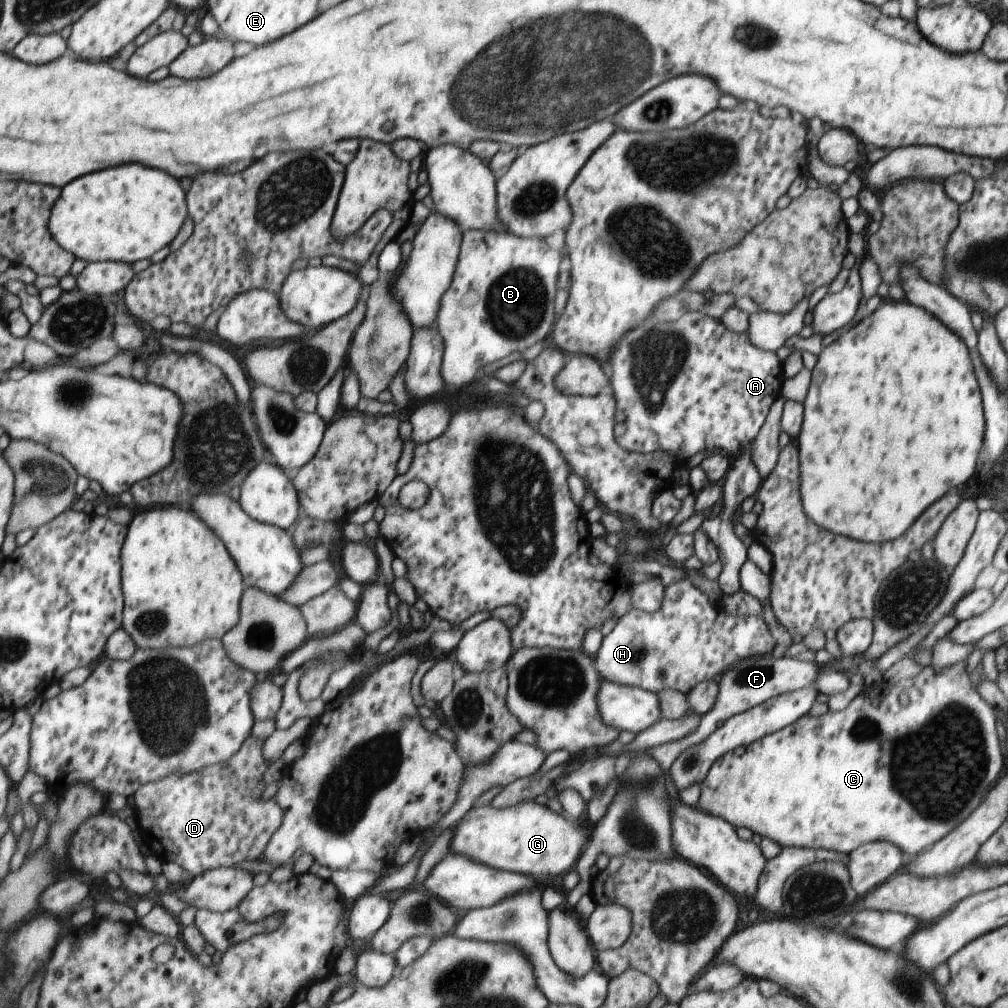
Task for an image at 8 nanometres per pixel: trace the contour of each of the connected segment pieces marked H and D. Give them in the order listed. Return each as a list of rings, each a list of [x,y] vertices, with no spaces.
[[[688,579],[679,580],[679,582],[669,584],[669,586],[663,588],[664,594],[661,606],[659,606],[658,610],[655,610],[653,613],[647,613],[631,608],[630,611],[624,613],[615,621],[613,630],[611,630],[607,636],[603,636],[601,643],[598,646],[598,650],[595,652],[595,665],[597,666],[599,674],[601,674],[605,681],[622,686],[636,687],[642,689],[643,691],[648,691],[655,694],[667,689],[672,689],[673,691],[687,694],[687,692],[695,688],[696,685],[699,685],[705,681],[711,681],[712,679],[719,678],[719,676],[727,672],[727,670],[731,668],[733,664],[738,663],[739,661],[764,656],[772,652],[775,641],[771,637],[765,622],[763,622],[761,614],[758,614],[757,616],[729,616],[729,614],[726,614],[723,611],[721,603],[709,602],[707,596],[693,586]]]
[[[252,735],[239,752],[225,763],[205,768],[195,776],[177,776],[176,773],[141,788],[134,796],[135,816],[138,830],[151,853],[161,862],[176,863],[193,877],[212,869],[237,867],[243,860],[260,861],[271,838],[282,828],[285,820],[285,810],[274,798],[259,800],[259,794],[266,786],[261,782],[261,775],[270,765],[261,752],[264,745],[264,740]]]

